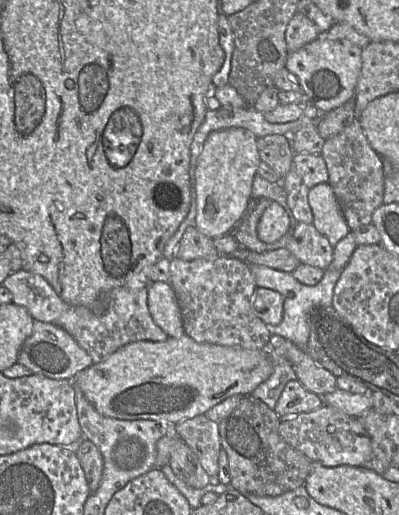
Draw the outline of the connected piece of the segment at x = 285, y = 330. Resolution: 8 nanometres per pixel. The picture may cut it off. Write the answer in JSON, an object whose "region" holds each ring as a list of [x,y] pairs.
{"region":[[[249,265],[249,267],[257,287],[275,290],[284,297],[282,321],[275,326],[266,325],[269,333],[290,340],[296,346],[305,350],[309,338],[308,313],[313,307],[330,307],[332,305],[334,287],[342,270],[326,269],[318,284],[308,286],[295,279],[292,273],[278,271],[262,265]]]}

